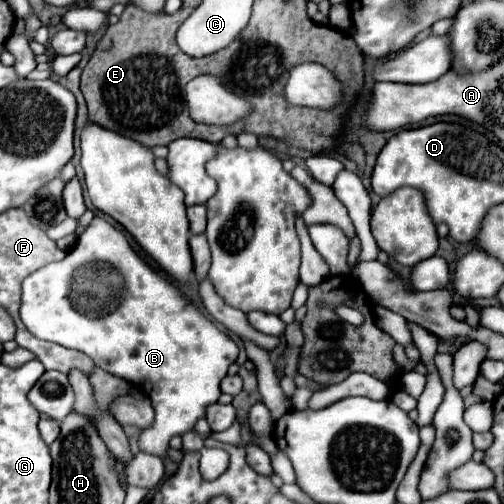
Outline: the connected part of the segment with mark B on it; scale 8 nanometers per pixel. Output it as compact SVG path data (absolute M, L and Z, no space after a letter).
M94 217L90 227L78 237L66 259L50 263L22 283L22 323L44 341L54 341L62 347L76 349L94 363L130 383L142 383L142 389L150 389L148 397L156 411L152 427L140 435L140 449L158 457L167 457L168 441L174 435L182 435L204 417L206 407L220 397L220 381L226 377L228 367L238 357L238 345L186 297L178 285L166 275L146 263L128 243L126 235L110 225L102 217Z

